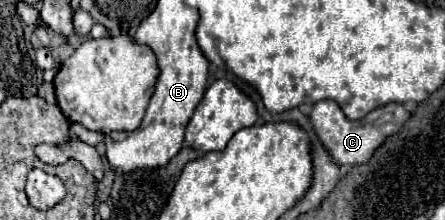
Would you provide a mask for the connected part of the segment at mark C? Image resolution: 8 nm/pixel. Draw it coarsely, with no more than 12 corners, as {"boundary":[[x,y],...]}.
{"boundary":[[331,100],[309,114],[337,166],[367,162],[409,114],[387,104],[351,122]]}

